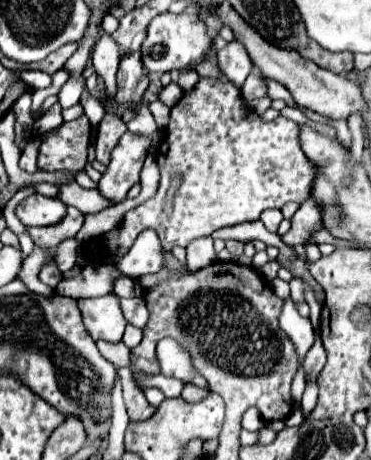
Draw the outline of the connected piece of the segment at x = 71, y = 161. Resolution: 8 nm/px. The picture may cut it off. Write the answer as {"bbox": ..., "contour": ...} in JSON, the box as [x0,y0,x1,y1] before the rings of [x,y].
{"bbox":[37,116,91,172],"contour":[[[85,116],[77,118],[75,122],[63,124],[57,134],[43,138],[37,168],[71,172],[83,170],[87,162],[91,132],[90,121]]]}

